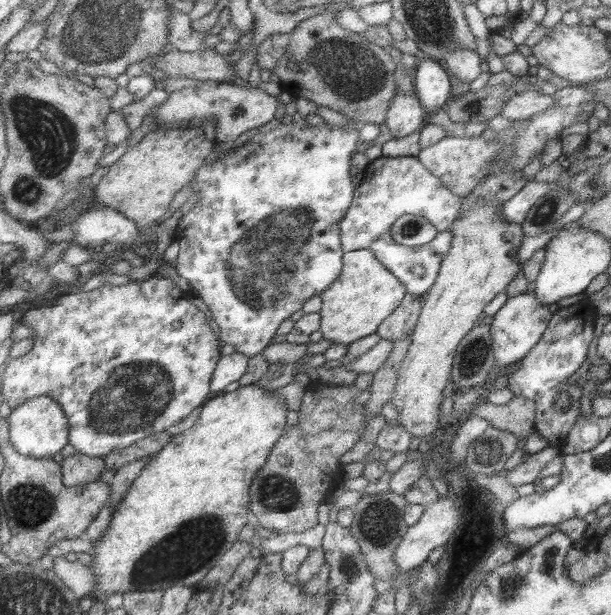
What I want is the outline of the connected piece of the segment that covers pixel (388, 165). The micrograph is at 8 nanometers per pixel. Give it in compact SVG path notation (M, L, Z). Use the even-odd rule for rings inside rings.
M381 156L368 162L360 172L361 182L358 187L354 188L351 205L348 207L338 227L342 251L350 252L356 251L356 249L370 249L374 253L374 257L384 265L384 269L388 269L404 285L406 293L422 297L430 289L431 284L434 283L442 255L449 249L450 232L448 232L448 229L455 221L459 206L465 197L458 198L458 195L450 193L450 189L446 189L442 185L442 181L424 168L416 157ZM404 214L424 217L426 221L436 228L437 234L435 237L427 244L416 248L397 244L390 235L390 226L398 217Z

